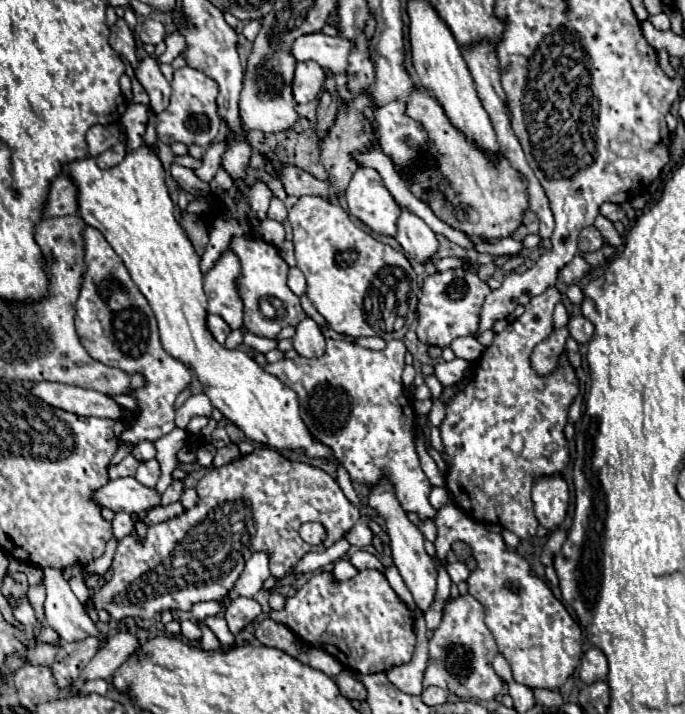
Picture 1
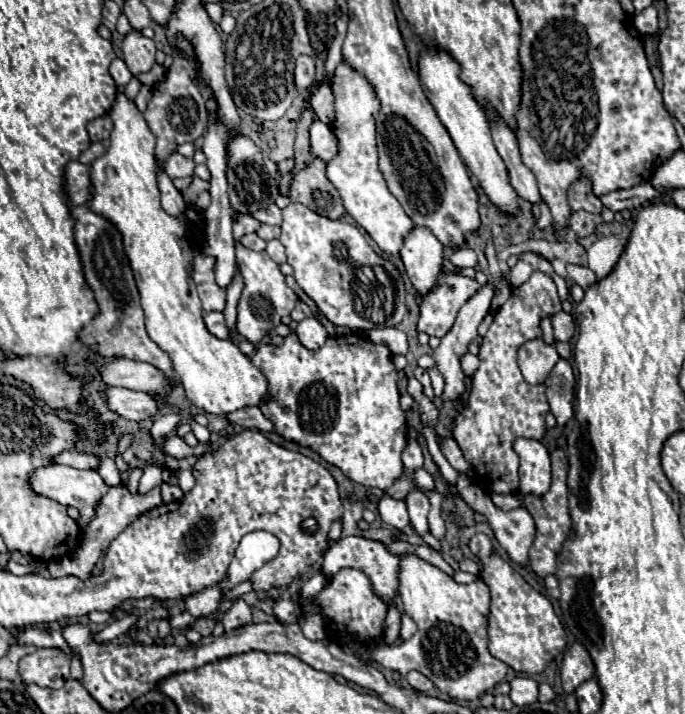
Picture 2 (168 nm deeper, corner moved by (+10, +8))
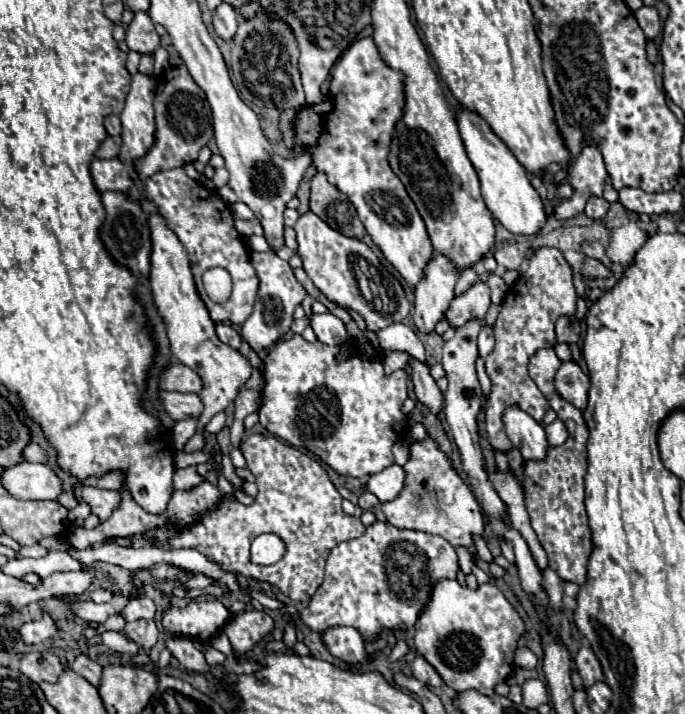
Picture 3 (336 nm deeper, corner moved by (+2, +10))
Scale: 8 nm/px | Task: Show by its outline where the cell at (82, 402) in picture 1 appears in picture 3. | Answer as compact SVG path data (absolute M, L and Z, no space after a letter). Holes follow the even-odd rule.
M162 391L160 397L162 397L162 403L164 403L164 409L168 411L168 415L174 421L196 419L196 417L200 417L200 413L204 409L202 399L196 393L176 393L176 391L168 393L168 391Z

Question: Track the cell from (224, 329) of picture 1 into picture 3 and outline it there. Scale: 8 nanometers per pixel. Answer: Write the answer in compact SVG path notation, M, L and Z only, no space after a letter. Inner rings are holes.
M218 323L218 325L216 325L216 333L218 333L218 339L220 339L222 343L230 345L232 349L240 349L242 337L240 337L240 333L238 333L232 325L228 325L228 323Z

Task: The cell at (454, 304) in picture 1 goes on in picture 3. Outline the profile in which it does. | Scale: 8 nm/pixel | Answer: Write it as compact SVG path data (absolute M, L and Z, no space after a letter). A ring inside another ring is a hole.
M478 281L464 295L452 299L452 305L444 317L450 321L450 325L462 327L472 319L484 321L488 307L490 307L490 289L486 283Z

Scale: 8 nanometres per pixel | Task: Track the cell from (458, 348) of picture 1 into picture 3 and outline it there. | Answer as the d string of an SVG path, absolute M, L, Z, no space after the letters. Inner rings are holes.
M484 325L480 335L478 335L478 349L480 349L480 357L486 359L488 353L494 349L494 335L492 335L492 327Z

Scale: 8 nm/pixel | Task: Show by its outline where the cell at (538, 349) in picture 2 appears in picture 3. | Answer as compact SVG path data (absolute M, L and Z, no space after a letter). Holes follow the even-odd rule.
M540 349L530 357L530 377L538 385L538 389L548 399L548 405L556 411L558 419L564 421L568 429L568 439L562 447L548 447L546 457L540 461L524 463L524 503L532 521L532 527L548 553L550 569L558 573L564 581L572 581L582 585L588 577L586 563L592 553L592 533L588 527L588 517L584 509L584 477L588 459L586 459L586 441L588 427L582 417L582 411L572 403L562 399L554 389L554 375L562 361L556 357L554 349ZM586 533L588 533L588 557L586 557Z

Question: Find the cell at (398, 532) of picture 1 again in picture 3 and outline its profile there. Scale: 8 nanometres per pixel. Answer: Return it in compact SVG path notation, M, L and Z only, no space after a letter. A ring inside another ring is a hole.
M456 579L438 581L432 597L416 623L416 651L440 673L454 691L476 689L488 697L514 671L514 651L524 621L504 593L494 585L480 585L476 591L462 587Z

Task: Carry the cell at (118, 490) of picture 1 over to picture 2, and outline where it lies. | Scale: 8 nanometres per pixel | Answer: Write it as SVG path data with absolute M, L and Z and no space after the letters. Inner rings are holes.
M52 465L52 467L42 467L40 471L34 471L32 473L32 489L38 493L38 495L46 495L62 505L68 505L68 507L76 507L80 511L80 527L88 525L88 519L92 517L92 511L96 507L96 503L100 501L100 497L104 497L108 493L108 485L104 483L104 479L96 473L96 471L80 471L80 469L74 469L74 467L68 467L68 465Z

